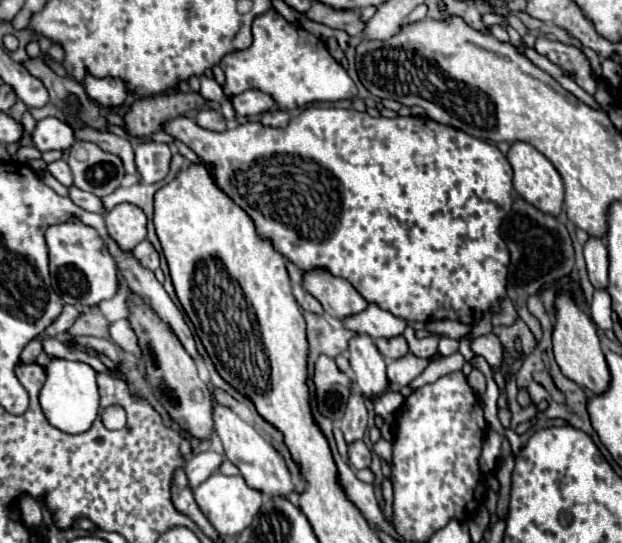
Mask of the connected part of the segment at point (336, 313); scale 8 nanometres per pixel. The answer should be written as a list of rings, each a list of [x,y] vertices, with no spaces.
[[[324,271],[304,273],[304,289],[320,301],[330,317],[338,321],[362,313],[368,307],[364,297],[360,297],[360,293],[348,281],[332,277]]]

